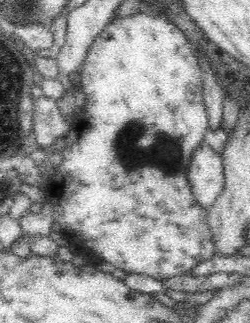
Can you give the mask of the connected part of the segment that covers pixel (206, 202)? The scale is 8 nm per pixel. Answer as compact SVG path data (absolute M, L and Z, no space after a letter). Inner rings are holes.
M201 146L194 153L188 170L190 191L202 208L210 209L226 186L226 174L222 156L208 146Z

